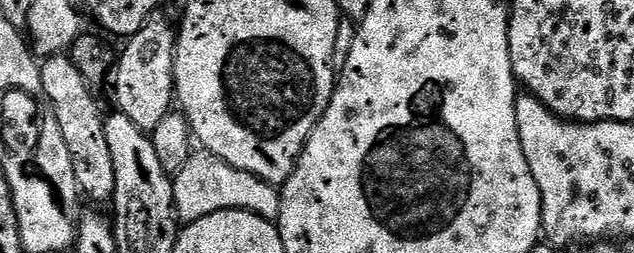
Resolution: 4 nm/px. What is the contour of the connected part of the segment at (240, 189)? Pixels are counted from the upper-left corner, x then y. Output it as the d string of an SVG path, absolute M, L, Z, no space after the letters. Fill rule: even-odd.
M192 153L191 159L177 171L173 181L175 211L184 223L196 222L222 210L248 210L262 218L278 219L279 190L241 168L233 168L233 164L221 160L216 154Z

